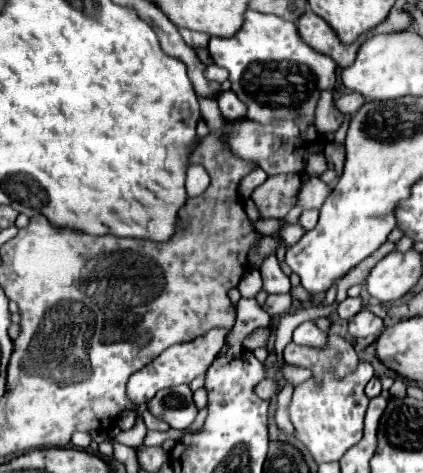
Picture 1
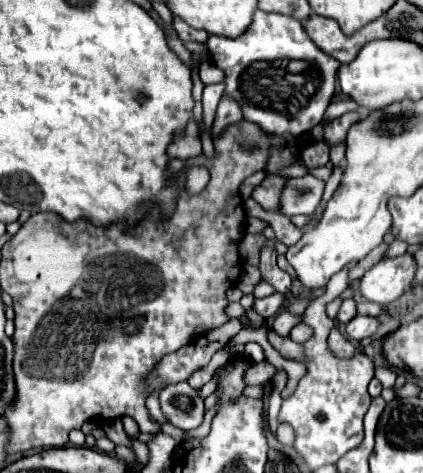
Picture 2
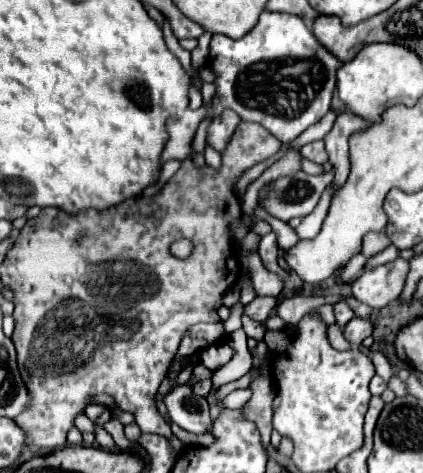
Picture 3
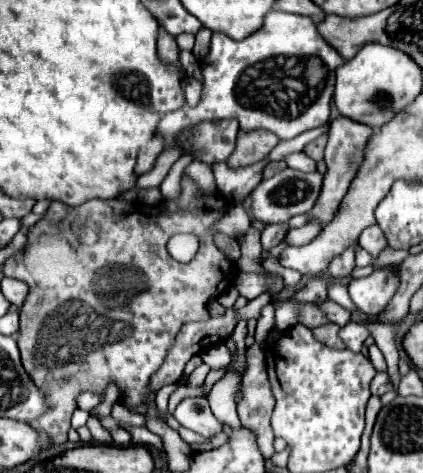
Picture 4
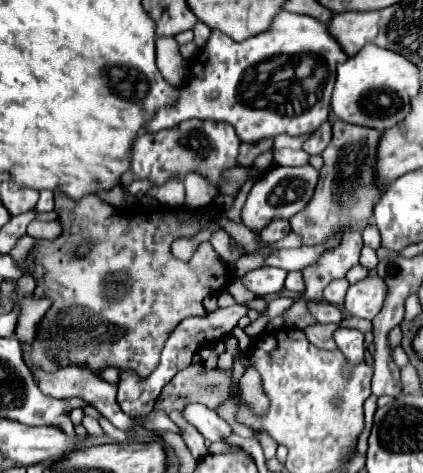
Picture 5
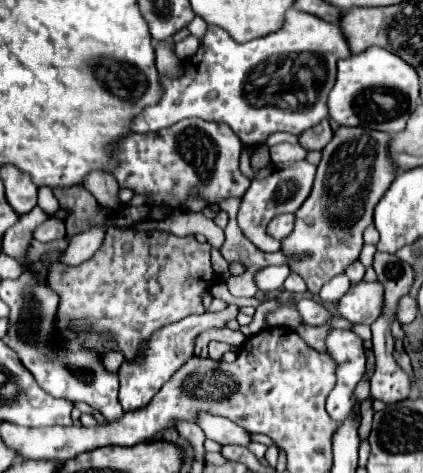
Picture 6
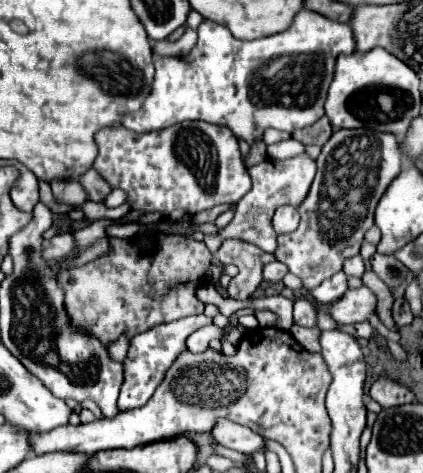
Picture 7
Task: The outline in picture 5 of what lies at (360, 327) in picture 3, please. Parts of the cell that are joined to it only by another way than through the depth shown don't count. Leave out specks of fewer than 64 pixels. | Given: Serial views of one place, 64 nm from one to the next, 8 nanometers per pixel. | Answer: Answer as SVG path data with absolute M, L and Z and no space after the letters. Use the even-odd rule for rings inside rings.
M338 328L334 332L334 340L338 350L342 350L350 360L350 368L364 360L364 332L356 328Z

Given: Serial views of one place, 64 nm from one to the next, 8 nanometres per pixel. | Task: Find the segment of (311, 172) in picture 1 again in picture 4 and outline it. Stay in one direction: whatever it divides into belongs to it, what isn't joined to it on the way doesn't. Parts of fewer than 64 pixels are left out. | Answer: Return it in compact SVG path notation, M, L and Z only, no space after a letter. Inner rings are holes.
M326 134L324 136L320 136L318 140L314 140L314 142L310 142L310 144L306 144L304 146L304 154L306 156L310 156L312 160L316 160L316 162L320 162L320 160L324 160L324 148L326 148Z

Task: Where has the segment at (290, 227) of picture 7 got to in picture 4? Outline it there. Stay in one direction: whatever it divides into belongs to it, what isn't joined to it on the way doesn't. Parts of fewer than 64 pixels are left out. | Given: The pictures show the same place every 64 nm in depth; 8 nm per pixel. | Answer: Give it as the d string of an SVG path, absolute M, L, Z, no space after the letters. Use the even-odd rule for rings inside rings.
M270 224L270 226L266 226L264 232L262 232L262 240L260 240L262 242L262 250L264 252L272 250L284 238L286 230L288 230L286 224Z

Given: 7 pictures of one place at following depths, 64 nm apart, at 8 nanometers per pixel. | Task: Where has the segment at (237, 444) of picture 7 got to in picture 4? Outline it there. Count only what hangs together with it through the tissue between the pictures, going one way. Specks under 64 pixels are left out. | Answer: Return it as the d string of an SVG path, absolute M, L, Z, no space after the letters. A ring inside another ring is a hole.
M206 398L180 400L174 410L174 418L180 422L180 426L184 426L204 438L210 438L210 436L222 432L222 424L214 418Z

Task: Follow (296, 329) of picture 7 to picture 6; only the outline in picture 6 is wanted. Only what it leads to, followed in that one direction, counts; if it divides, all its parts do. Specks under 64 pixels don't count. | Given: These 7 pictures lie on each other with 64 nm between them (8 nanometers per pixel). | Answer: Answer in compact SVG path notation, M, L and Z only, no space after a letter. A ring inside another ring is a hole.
M290 302L288 306L282 306L282 308L274 310L272 314L268 314L268 326L288 326L288 328L296 330L300 324L302 324L302 318L298 316L294 302ZM302 324L296 332L306 340L308 346L316 348L318 352L324 352L326 350L326 336L328 336L330 330L332 330L332 326L308 326L308 324Z

